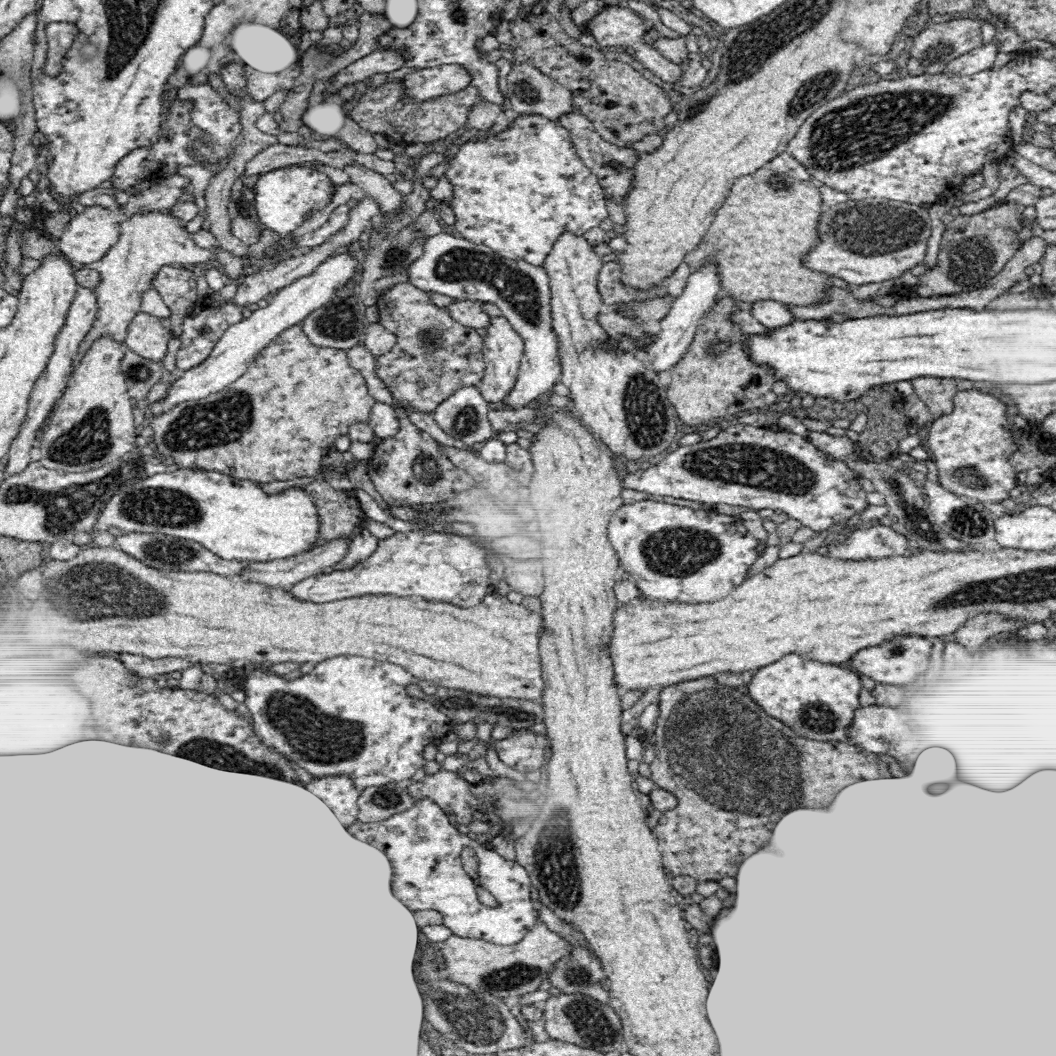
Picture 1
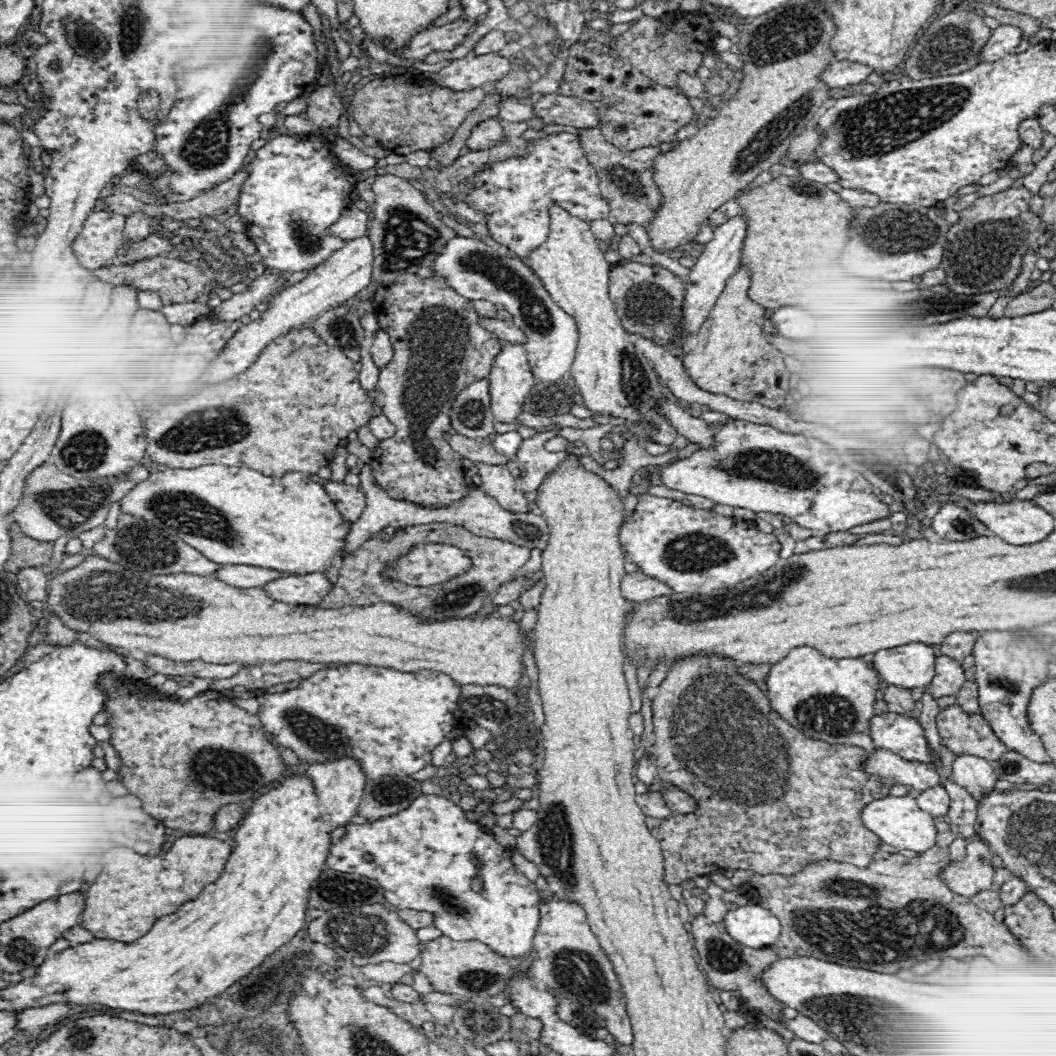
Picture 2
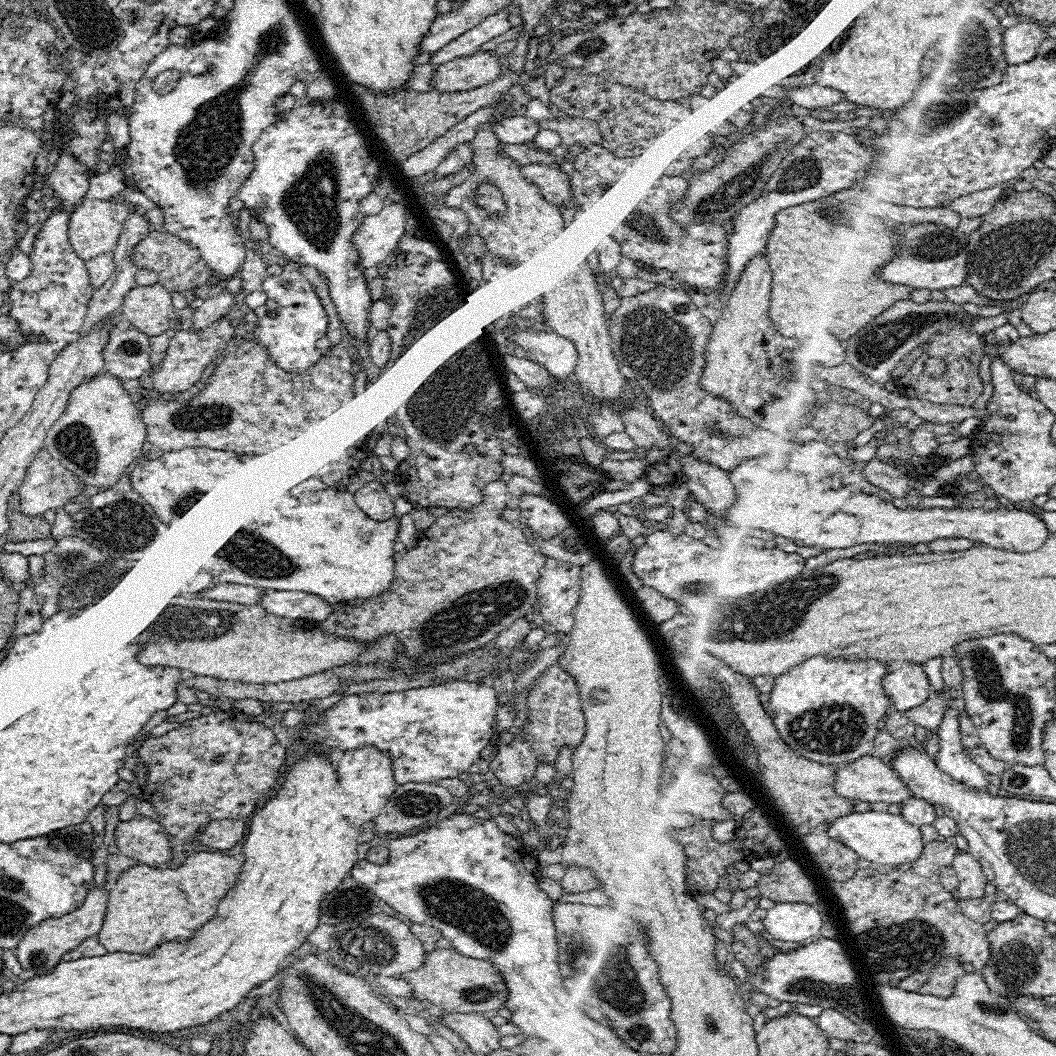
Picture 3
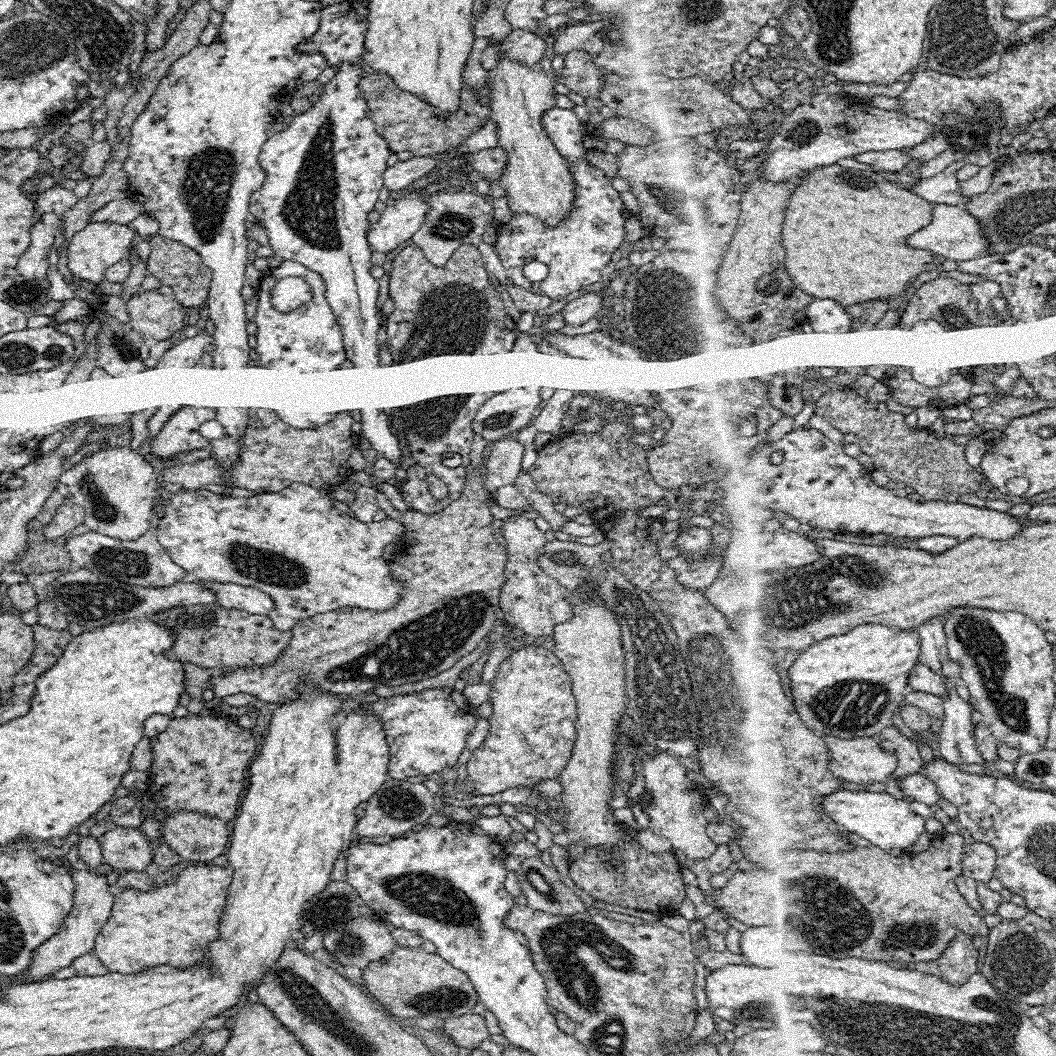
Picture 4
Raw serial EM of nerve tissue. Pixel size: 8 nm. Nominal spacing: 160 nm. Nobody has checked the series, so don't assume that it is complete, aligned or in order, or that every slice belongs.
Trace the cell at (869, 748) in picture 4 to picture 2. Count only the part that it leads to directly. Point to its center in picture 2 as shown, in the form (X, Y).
(922, 777)

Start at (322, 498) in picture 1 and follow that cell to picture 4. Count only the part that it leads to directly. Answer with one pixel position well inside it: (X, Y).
(365, 507)

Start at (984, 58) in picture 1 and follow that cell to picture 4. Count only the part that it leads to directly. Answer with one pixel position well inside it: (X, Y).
(1026, 2)

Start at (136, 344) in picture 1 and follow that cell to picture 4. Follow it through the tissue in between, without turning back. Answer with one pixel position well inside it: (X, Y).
(154, 313)

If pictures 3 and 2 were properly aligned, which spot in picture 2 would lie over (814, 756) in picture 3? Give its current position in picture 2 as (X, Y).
(824, 735)

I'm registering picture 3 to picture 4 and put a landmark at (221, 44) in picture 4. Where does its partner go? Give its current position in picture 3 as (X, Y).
(227, 27)

